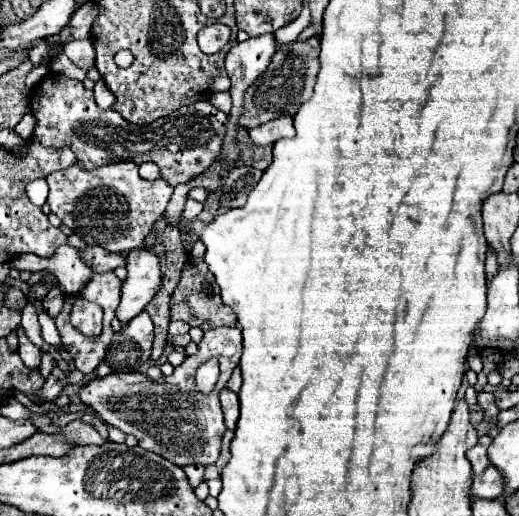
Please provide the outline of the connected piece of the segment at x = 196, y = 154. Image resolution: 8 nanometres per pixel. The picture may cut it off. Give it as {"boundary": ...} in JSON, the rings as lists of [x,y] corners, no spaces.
{"boundary":[[[50,72],[38,86],[34,86],[32,114],[36,118],[36,140],[46,148],[72,148],[80,168],[94,170],[104,166],[104,162],[120,160],[130,160],[134,164],[154,162],[170,186],[178,186],[196,178],[214,162],[214,158],[220,154],[228,124],[228,116],[224,112],[214,108],[210,102],[200,100],[182,106],[160,120],[154,120],[148,126],[136,126],[126,122],[112,108],[98,108],[92,90],[84,88],[82,82],[54,72]]]}

